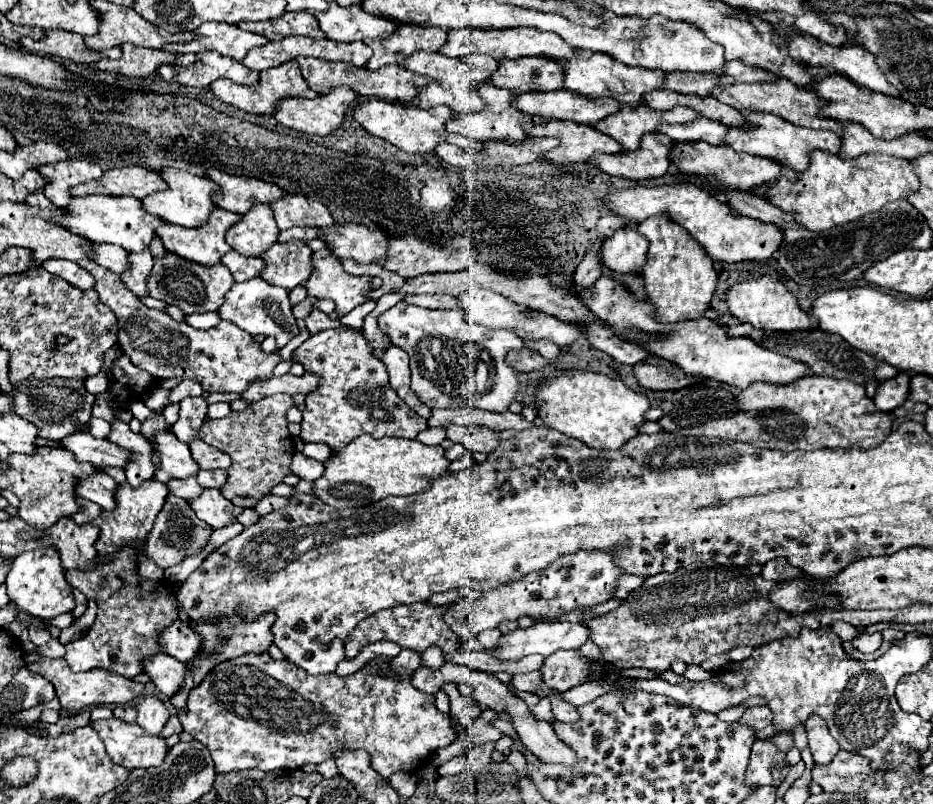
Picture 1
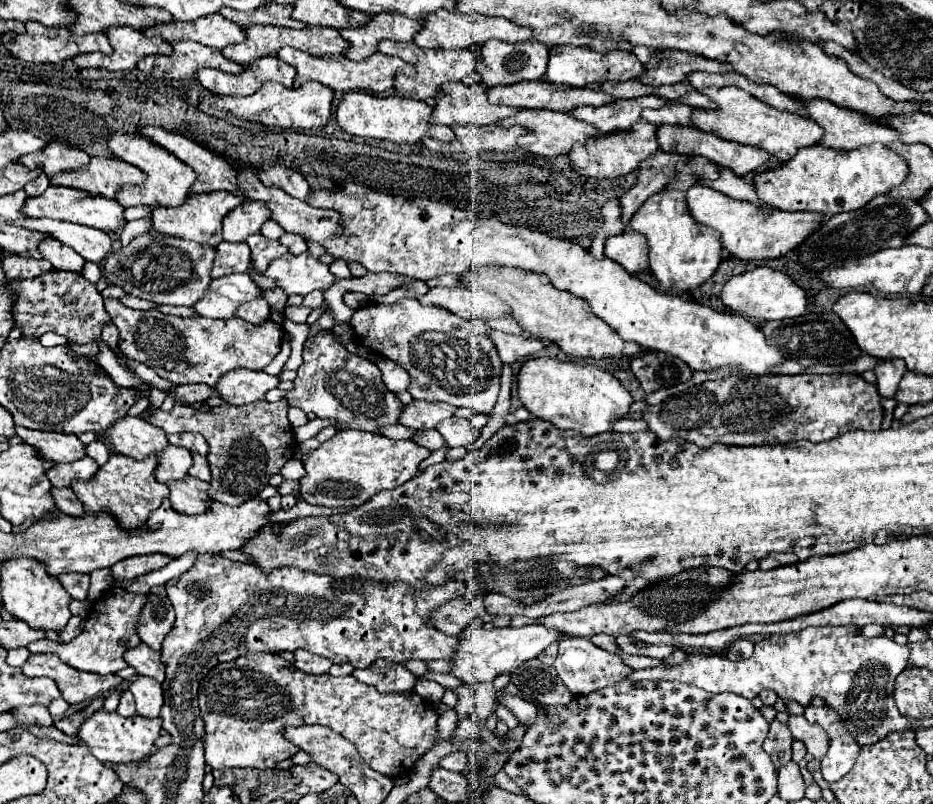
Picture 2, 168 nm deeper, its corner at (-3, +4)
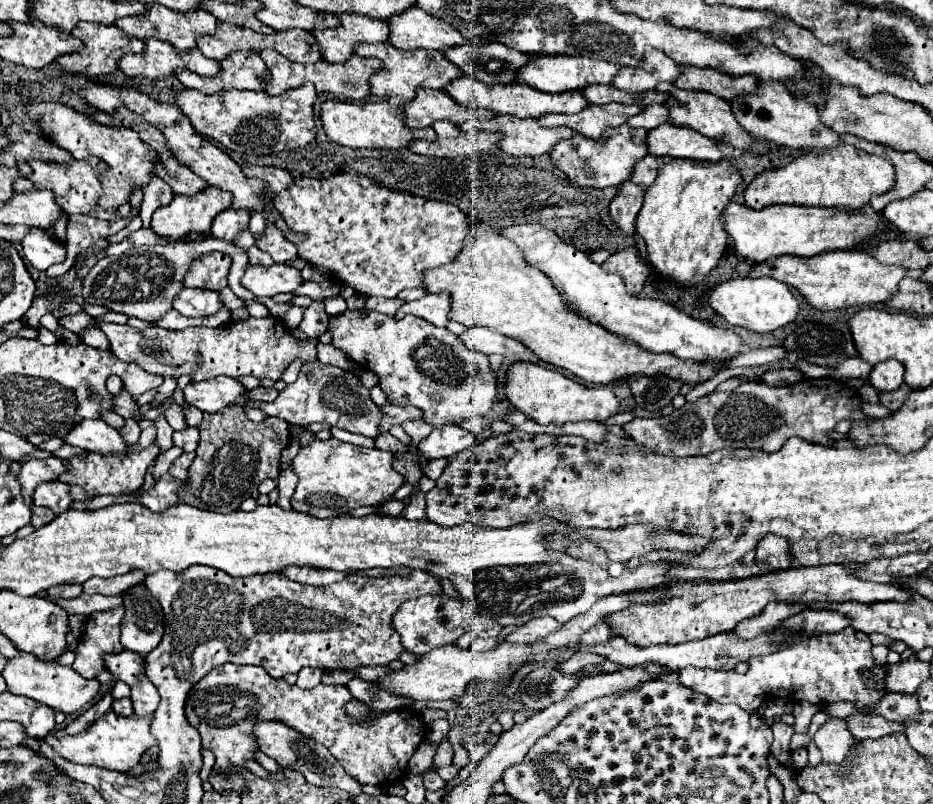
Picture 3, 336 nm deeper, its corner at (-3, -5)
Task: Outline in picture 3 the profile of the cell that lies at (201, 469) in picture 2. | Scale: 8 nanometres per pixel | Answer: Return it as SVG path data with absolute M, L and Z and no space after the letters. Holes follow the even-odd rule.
M182 453L182 455L172 463L172 467L170 467L168 473L170 473L172 477L180 479L180 481L186 481L188 467L192 465L192 461L194 461L194 453Z

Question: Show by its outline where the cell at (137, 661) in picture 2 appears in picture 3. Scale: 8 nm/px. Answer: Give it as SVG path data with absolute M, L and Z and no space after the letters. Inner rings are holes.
M120 651L120 653L104 653L102 655L104 667L118 679L134 685L134 679L138 675L138 667L144 667L144 659L134 651Z

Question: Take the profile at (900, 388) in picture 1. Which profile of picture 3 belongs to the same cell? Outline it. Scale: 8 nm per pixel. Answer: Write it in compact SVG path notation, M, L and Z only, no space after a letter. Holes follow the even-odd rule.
M886 359L874 365L868 379L870 379L870 385L878 391L894 391L904 383L904 367L896 359Z

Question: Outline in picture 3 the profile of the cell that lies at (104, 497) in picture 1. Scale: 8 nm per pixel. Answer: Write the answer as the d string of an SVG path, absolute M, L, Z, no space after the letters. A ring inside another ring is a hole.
M48 457L48 459L32 459L26 461L20 467L18 473L18 483L22 487L22 499L26 503L26 507L32 507L32 491L38 483L46 483L46 481L56 481L58 475L66 471L64 461L58 457Z

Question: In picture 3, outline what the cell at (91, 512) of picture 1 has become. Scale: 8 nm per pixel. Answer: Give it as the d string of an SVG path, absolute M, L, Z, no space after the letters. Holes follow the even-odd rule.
M48 481L40 483L34 489L34 505L42 505L52 509L56 515L64 513L70 509L70 495L68 495L68 485L62 481Z

